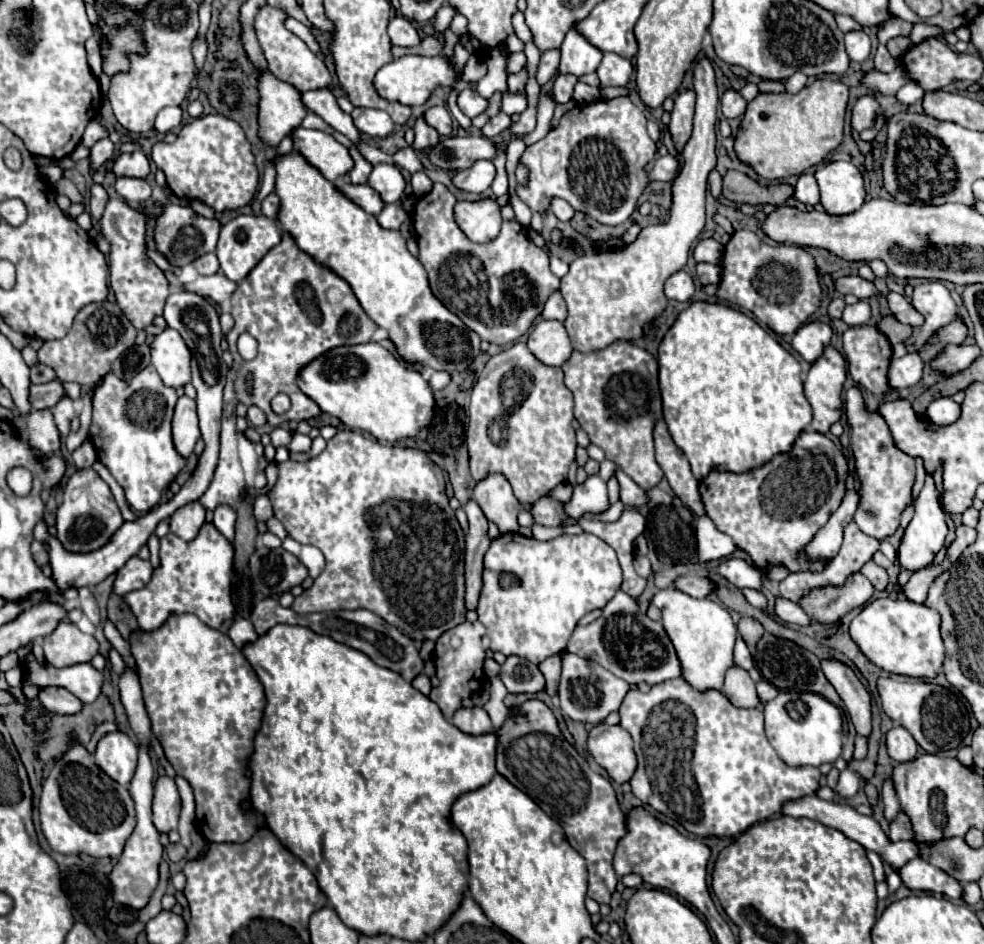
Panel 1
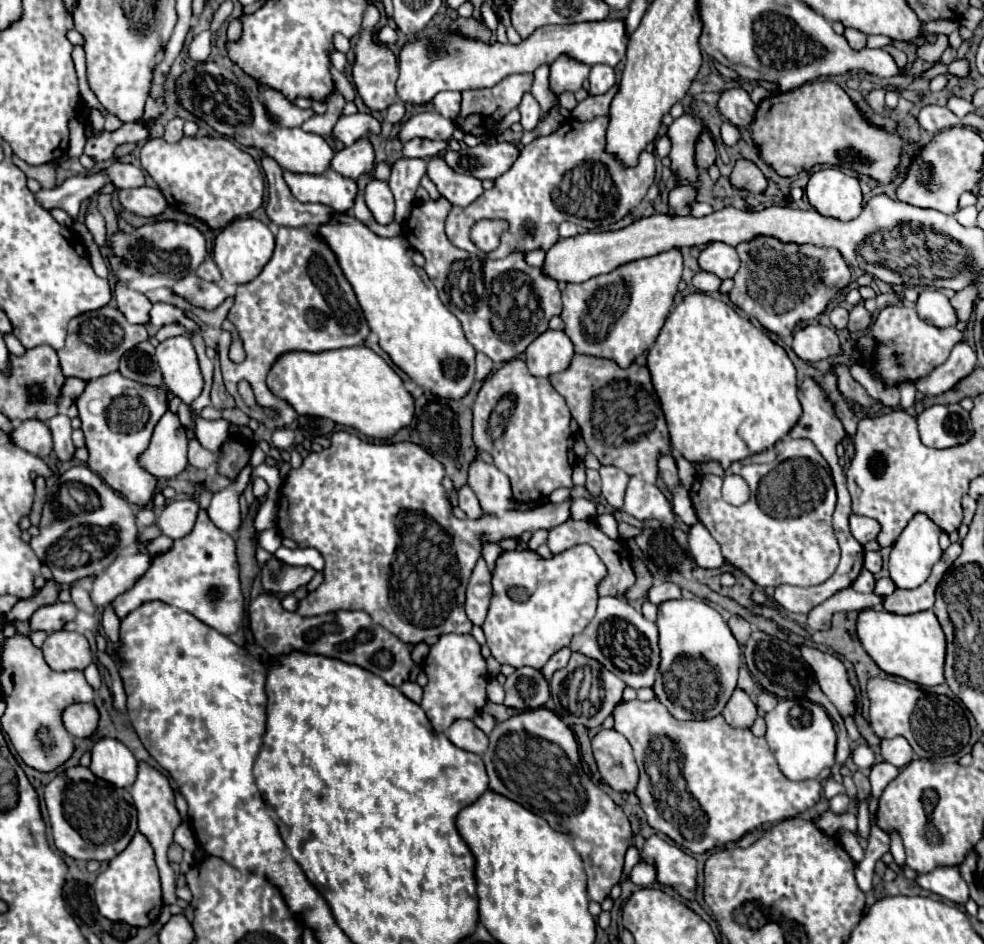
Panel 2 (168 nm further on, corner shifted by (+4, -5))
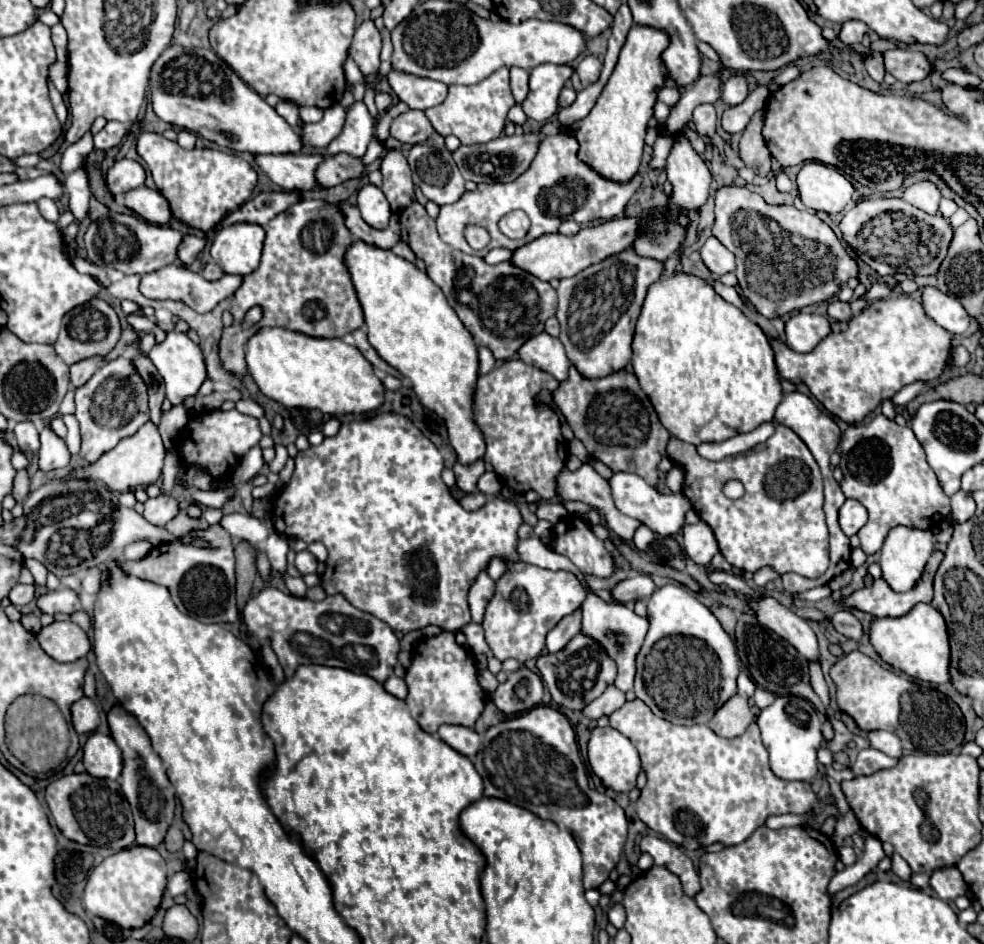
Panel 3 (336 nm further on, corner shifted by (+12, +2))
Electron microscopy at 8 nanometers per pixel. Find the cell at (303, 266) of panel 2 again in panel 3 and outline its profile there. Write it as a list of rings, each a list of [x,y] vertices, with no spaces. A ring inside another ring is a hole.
[[[301,200],[301,204],[293,204],[293,208],[281,212],[281,216],[275,216],[265,226],[265,232],[267,232],[267,238],[265,238],[261,264],[255,272],[243,278],[241,288],[233,294],[231,314],[235,322],[231,328],[225,328],[223,340],[221,340],[221,360],[225,368],[229,368],[231,372],[239,376],[247,372],[245,342],[249,340],[249,336],[253,336],[257,330],[265,326],[283,326],[283,328],[297,330],[297,332],[303,332],[307,336],[317,336],[317,338],[341,338],[347,332],[353,332],[359,326],[363,326],[363,310],[357,300],[351,274],[345,266],[345,252],[351,246],[353,236],[347,230],[345,218],[335,204],[325,202],[325,200]],[[253,306],[261,306],[263,318],[251,328],[243,328],[243,318],[247,310]]]

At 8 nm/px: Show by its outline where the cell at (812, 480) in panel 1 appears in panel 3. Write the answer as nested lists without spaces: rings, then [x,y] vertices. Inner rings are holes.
[[[777,426],[775,434],[759,448],[721,462],[701,458],[697,446],[671,436],[665,456],[683,468],[683,494],[691,500],[699,518],[713,528],[719,550],[731,566],[743,572],[771,566],[779,574],[795,572],[805,578],[817,578],[827,570],[829,530],[823,514],[821,472],[809,448],[791,428]],[[771,470],[777,470],[775,490],[769,478]],[[733,478],[745,486],[745,496],[739,500],[729,500],[723,494],[723,484]]]

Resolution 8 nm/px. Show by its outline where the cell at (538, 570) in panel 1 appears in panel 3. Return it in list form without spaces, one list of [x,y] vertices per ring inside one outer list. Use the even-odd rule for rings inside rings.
[[[507,564],[507,572],[497,582],[497,592],[487,606],[483,628],[495,658],[515,658],[519,662],[537,658],[545,648],[547,632],[569,612],[585,602],[585,590],[571,572],[551,572],[533,564]]]

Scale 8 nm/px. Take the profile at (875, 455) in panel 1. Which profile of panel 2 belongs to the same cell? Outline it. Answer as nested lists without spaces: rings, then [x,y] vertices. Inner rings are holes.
[[[853,515],[853,517],[849,519],[849,525],[851,525],[853,537],[855,537],[861,545],[877,539],[877,535],[879,535],[879,531],[881,531],[881,525],[879,525],[875,519],[871,519],[871,517]]]

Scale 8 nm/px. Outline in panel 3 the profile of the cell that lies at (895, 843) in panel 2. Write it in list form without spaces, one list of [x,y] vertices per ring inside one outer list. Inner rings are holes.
[[[893,854],[891,862],[893,862],[893,872],[895,872],[901,880],[911,880],[911,874],[913,874],[913,872],[911,872],[909,864],[905,864],[905,860],[901,860],[901,856]]]

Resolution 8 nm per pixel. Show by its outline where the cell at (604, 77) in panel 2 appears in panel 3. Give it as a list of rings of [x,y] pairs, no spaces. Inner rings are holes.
[[[585,56],[581,60],[581,64],[577,66],[577,74],[579,74],[583,86],[595,84],[599,80],[599,74],[601,74],[601,62],[595,56]]]

